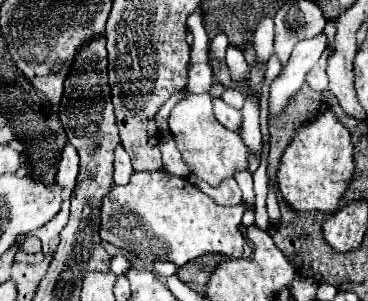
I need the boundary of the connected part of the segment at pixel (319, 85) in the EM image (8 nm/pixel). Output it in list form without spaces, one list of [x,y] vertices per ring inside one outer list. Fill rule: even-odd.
[[[324,53],[320,57],[320,61],[312,67],[312,71],[308,71],[306,75],[306,81],[310,83],[312,89],[318,89],[318,91],[328,91],[328,79],[326,79],[326,59],[328,55]]]

